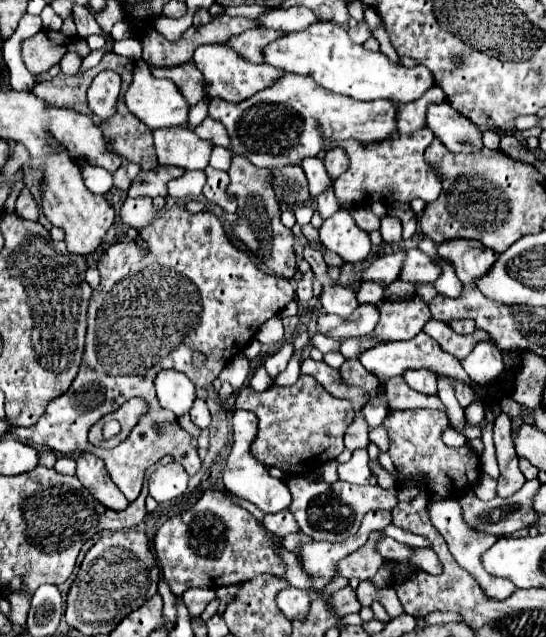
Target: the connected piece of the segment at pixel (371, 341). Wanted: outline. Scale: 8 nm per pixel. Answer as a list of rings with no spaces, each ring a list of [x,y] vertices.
[[[416,295],[416,299],[410,299],[406,303],[396,303],[382,299],[376,303],[380,311],[380,321],[372,333],[358,339],[348,339],[346,345],[340,345],[340,353],[344,359],[358,359],[360,353],[372,349],[378,343],[388,341],[406,341],[412,339],[416,333],[424,329],[424,323],[432,319],[432,313],[428,309],[428,303]]]

